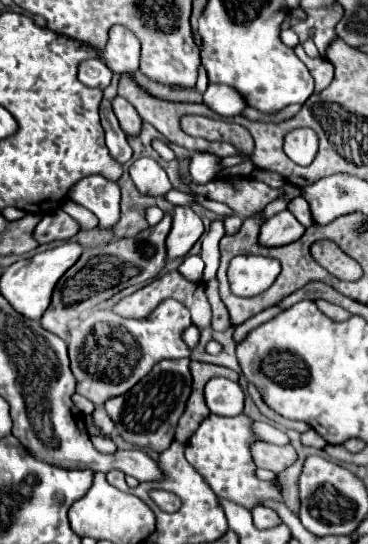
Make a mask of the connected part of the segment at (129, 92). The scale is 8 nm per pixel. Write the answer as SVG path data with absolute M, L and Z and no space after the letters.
M122 74L122 76L120 76L118 94L120 94L122 98L126 98L130 104L134 104L134 106L138 108L140 116L142 116L146 122L150 122L168 142L178 144L178 146L184 146L184 148L188 148L190 152L202 152L202 150L204 150L204 152L218 152L222 158L226 158L226 156L236 156L236 154L238 154L238 148L234 148L232 144L214 142L204 138L192 138L192 136L188 136L188 134L182 132L182 128L180 128L180 116L184 116L184 114L202 114L202 116L208 116L208 118L214 118L214 120L224 118L224 116L216 114L214 110L210 110L204 102L202 102L202 104L186 104L186 102L170 102L170 100L156 98L156 96L148 94L144 88L140 88L140 86L132 80L132 74Z

